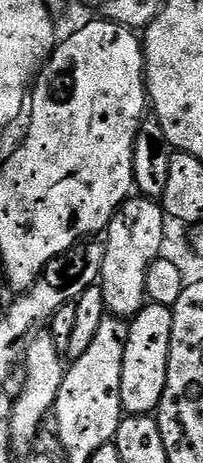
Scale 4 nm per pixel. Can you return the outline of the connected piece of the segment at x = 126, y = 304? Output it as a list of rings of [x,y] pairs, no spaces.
[[[141,197],[127,199],[112,217],[104,232],[106,252],[100,280],[104,305],[109,314],[129,321],[146,306],[148,269],[154,264],[154,260],[163,254],[166,223],[168,224],[168,216],[163,211],[161,202]]]

